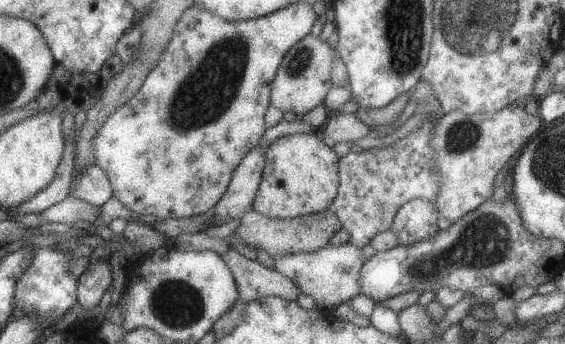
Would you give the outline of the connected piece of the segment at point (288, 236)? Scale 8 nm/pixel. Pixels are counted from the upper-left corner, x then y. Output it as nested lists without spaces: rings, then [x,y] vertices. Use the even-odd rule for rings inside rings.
[[[253,208],[246,210],[240,218],[241,224],[235,232],[235,236],[257,249],[265,250],[271,257],[281,253],[307,252],[311,253],[329,245],[330,239],[342,226],[339,223],[337,214],[332,210],[309,214],[301,218],[293,219],[271,219],[261,216]]]

